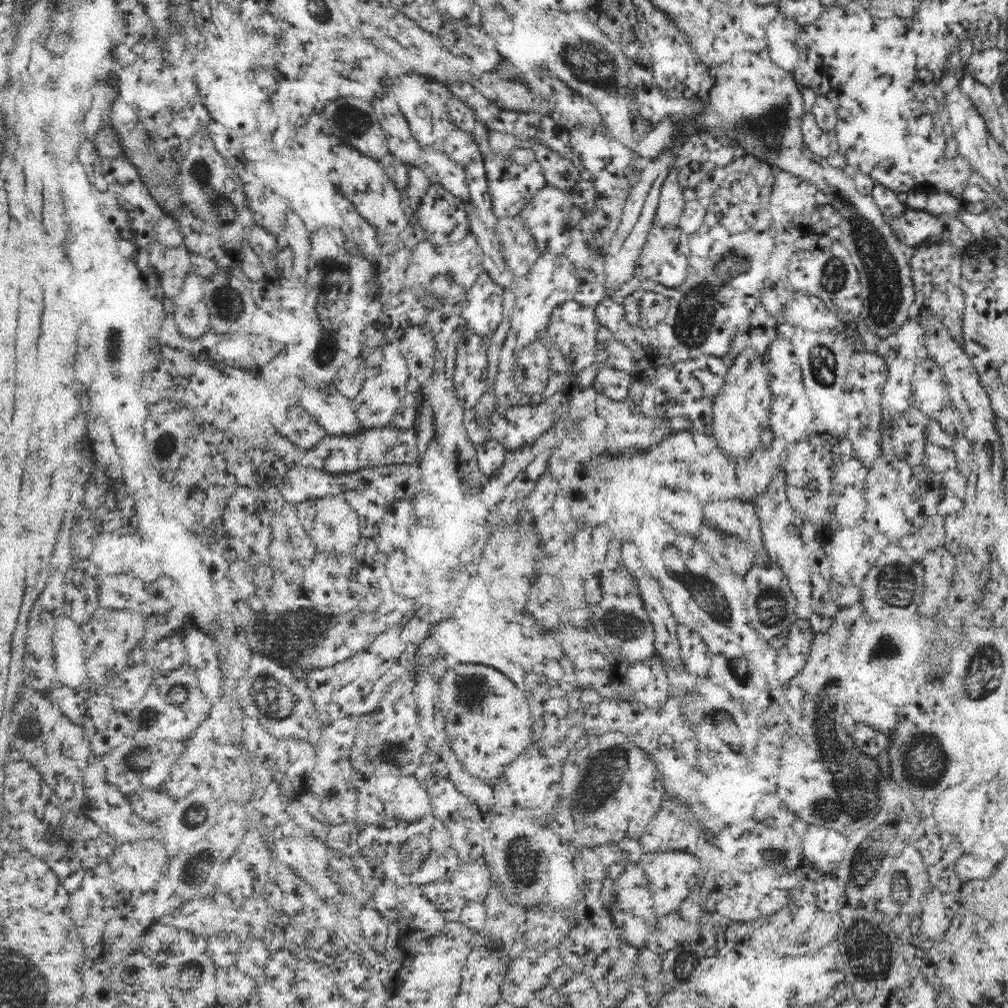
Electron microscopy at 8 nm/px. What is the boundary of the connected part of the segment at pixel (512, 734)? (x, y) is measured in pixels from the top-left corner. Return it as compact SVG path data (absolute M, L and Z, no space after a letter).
M460 665L447 670L439 682L439 707L445 721L445 736L466 772L477 780L493 783L530 745L534 723L530 703L522 698L517 683L486 666Z

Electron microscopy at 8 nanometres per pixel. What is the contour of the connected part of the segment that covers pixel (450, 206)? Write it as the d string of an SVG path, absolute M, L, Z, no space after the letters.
M432 186L419 200L417 221L425 241L436 245L459 242L470 232L463 200L441 186Z

